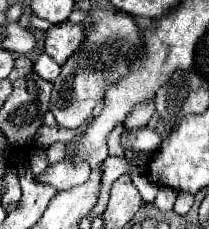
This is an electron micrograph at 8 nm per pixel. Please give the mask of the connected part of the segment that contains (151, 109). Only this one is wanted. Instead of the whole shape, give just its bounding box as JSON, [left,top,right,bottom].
[125,99,156,129]

